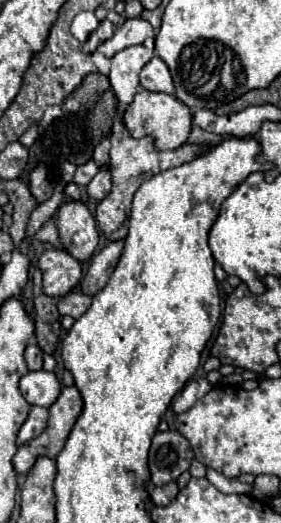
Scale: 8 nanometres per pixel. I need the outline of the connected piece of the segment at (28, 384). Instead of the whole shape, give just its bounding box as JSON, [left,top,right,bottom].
[19,370,61,408]

